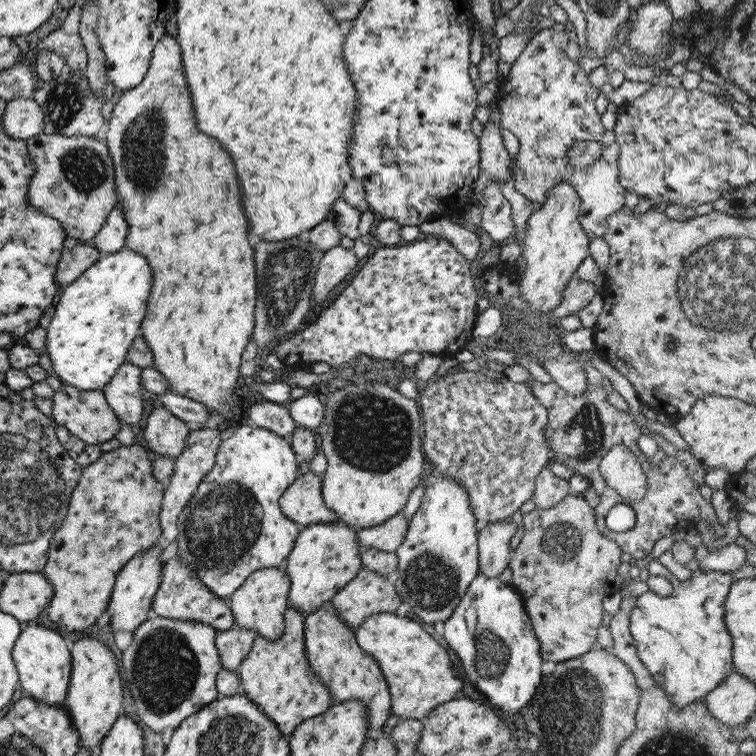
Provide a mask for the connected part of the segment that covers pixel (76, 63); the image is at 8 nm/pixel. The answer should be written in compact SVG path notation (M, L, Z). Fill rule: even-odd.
M56 29L41 39L36 46L36 52L47 49L63 58L65 71L81 71L86 68L87 54L78 34L67 34L63 29Z

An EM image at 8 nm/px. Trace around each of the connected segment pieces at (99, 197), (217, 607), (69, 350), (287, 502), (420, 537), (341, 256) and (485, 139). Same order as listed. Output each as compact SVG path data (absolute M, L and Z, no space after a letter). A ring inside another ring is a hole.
M41 133L24 141L34 166L34 173L27 189L28 203L36 209L41 209L51 218L57 219L65 231L65 239L73 238L77 243L89 242L118 202L114 187L113 163L106 144L100 142L97 136L65 136L59 133Z
M177 555L169 558L161 567L161 582L151 603L151 615L163 618L181 619L208 624L216 632L233 627L233 613L226 599L214 595Z
M121 247L117 252L100 255L97 261L87 267L78 278L61 288L54 307L51 321L45 331L45 348L50 360L53 374L63 384L74 386L79 390L101 389L111 380L115 371L125 361L129 345L135 337L141 335L141 321L146 313L151 270L145 258L134 253L130 248Z
M306 472L296 478L279 497L281 512L299 528L315 523L336 523L334 510L329 510L321 498L322 477Z
M441 473L431 474L431 482L424 487L424 493L417 510L408 522L407 532L401 545L394 550L397 557L397 579L394 587L397 596L409 604L409 610L421 622L434 624L449 618L455 605L466 594L467 586L478 574L477 562L477 528L476 518L469 508L469 497L466 488L454 478Z
M341 245L333 246L322 253L317 271L313 273L311 285L310 312L319 306L340 282L345 281L345 276L357 266L359 259L355 257L352 249L345 249Z
M488 120L483 125L481 135L478 137L480 148L480 171L491 176L492 181L503 184L510 176L509 155L503 147L500 122Z

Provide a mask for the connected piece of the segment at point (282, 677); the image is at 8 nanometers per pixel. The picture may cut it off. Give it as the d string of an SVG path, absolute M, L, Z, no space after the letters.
M286 607L281 636L270 641L255 635L250 651L235 670L243 693L277 725L284 736L291 734L302 720L324 713L332 702L330 690L314 675L306 659L301 615L296 608Z

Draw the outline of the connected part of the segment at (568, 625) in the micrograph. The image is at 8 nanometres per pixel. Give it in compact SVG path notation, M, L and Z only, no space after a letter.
M578 494L564 496L557 504L549 508L535 508L530 510L522 515L520 526L520 534L513 544L513 550L510 552L508 567L510 568L511 576L508 584L522 596L523 606L525 606L524 611L530 620L534 635L539 641L541 658L545 662L549 660L549 662L560 663L581 656L596 646L595 636L597 636L597 628L599 628L599 625L603 624L601 622L602 598L613 594L619 588L619 580L615 570L617 570L619 566L622 551L615 541L606 539L596 529L594 510L589 507L587 503L585 503L585 500L579 497Z

